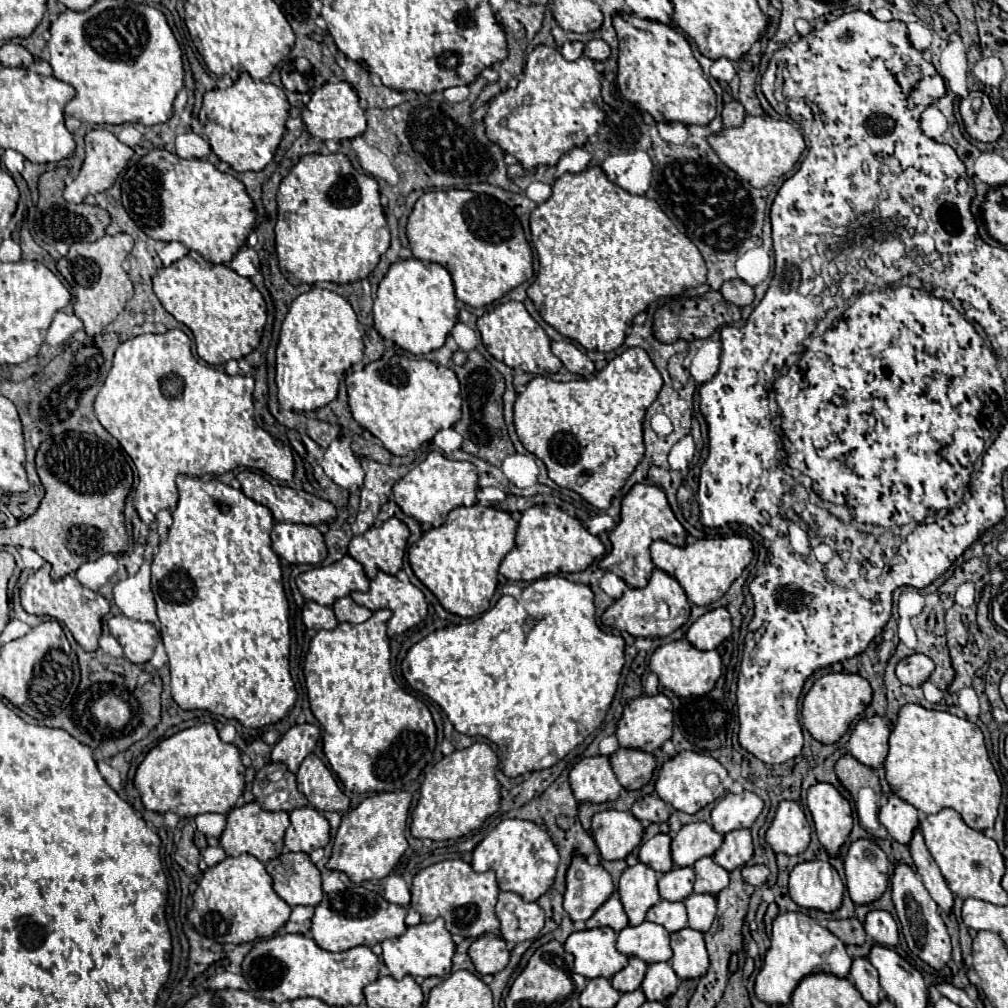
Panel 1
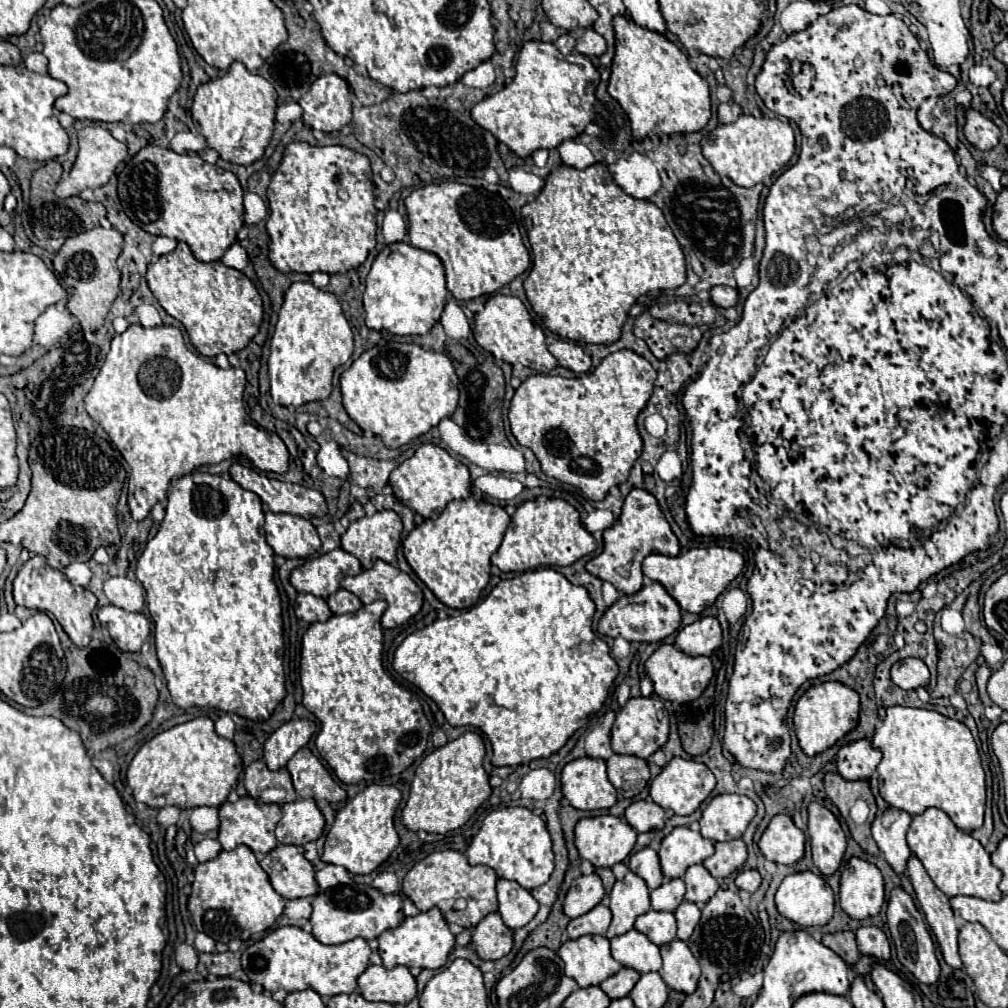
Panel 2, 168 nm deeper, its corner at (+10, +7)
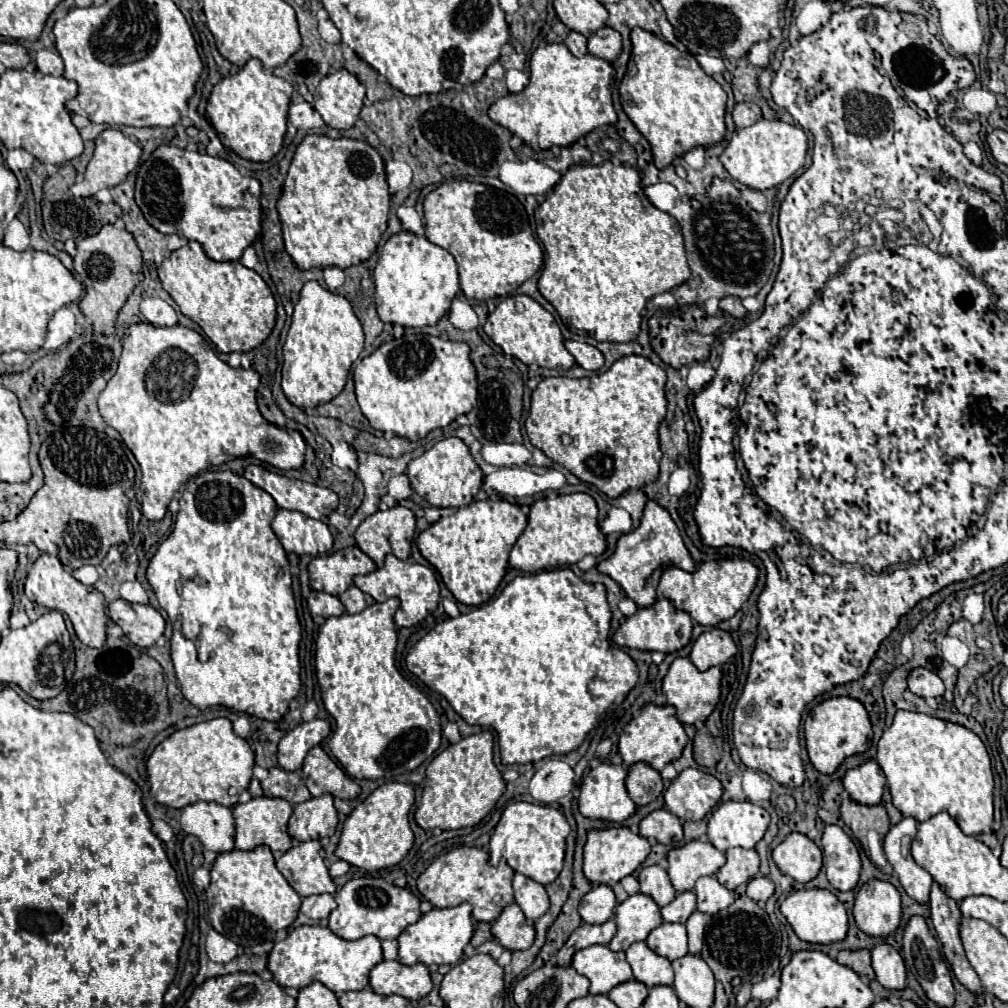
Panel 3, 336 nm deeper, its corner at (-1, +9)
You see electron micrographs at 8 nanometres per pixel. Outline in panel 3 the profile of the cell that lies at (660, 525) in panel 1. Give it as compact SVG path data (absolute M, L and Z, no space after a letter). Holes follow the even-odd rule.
M648 500L638 528L622 534L618 538L614 554L598 562L596 568L602 574L608 574L626 592L626 596L632 598L638 606L650 606L656 600L656 586L658 586L660 572L668 566L680 566L682 570L694 570L694 560L688 548L684 546L680 530L674 524L668 510L660 506L656 500Z

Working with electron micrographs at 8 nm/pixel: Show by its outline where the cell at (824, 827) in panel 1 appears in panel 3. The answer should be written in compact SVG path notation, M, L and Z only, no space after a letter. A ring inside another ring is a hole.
M828 824L822 834L822 856L830 884L842 892L852 890L860 878L860 854L850 836L838 826Z

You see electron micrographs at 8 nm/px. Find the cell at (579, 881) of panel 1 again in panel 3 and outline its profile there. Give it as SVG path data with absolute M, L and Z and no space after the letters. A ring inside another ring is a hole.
M594 884L592 890L588 894L584 894L584 898L580 900L578 912L584 922L600 924L614 916L616 904L618 904L616 896L608 884Z

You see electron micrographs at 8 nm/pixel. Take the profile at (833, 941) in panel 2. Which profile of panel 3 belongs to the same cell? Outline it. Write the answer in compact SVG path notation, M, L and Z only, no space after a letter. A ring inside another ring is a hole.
M866 948L860 950L840 950L836 960L848 968L852 968L862 980L874 980L874 970L870 964L870 952Z

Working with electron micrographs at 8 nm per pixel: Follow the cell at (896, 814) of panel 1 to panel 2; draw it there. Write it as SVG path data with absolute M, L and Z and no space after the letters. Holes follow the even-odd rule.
M899 812L899 818L893 824L883 826L881 816L877 816L873 826L871 826L873 840L877 842L877 846L883 854L883 858L887 860L887 864L897 874L905 874L907 860L911 856L911 850L909 850L907 840L905 840L909 824L911 824L911 816L907 812Z

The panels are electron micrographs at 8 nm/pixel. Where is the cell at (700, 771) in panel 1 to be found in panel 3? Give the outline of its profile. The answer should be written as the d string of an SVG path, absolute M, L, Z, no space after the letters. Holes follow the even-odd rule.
M684 768L666 788L664 802L672 814L684 820L702 820L720 800L722 782L700 770Z

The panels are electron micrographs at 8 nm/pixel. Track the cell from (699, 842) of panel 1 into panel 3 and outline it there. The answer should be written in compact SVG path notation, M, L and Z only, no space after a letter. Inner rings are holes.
M692 840L668 852L668 874L676 892L692 890L700 876L716 874L724 862L724 852L714 844L708 840Z

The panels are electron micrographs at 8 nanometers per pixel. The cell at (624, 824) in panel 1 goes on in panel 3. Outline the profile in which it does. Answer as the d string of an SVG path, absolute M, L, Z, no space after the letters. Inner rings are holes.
M626 826L590 830L584 844L584 874L590 882L614 884L624 876L632 874L646 860L648 854L650 854L650 842L640 834L634 834Z

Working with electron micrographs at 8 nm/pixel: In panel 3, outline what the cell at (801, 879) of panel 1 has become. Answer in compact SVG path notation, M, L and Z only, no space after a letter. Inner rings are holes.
M802 888L792 892L782 902L782 914L794 928L800 940L812 942L812 944L830 944L846 938L848 932L848 916L844 904L826 888Z

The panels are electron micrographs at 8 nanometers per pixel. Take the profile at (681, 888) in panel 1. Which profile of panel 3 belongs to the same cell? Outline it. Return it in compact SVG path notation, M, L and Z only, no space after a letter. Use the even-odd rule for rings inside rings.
M686 890L676 894L676 898L666 904L660 912L666 922L686 922L692 910L696 910L696 894L692 890Z

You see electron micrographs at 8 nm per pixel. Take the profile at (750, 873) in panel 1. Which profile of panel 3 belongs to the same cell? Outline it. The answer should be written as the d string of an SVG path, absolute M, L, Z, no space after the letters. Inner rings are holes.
M756 876L748 882L746 886L746 894L752 900L768 900L774 894L774 882L768 876Z

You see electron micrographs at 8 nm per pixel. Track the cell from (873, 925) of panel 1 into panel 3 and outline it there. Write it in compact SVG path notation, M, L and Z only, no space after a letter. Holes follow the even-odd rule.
M882 942L872 948L872 968L876 980L888 990L902 990L906 986L906 968L904 960L894 946Z

